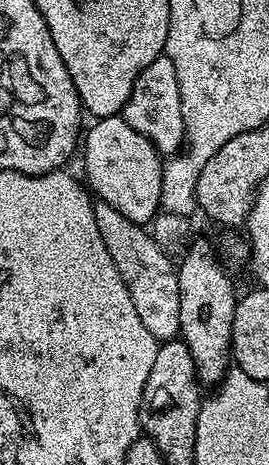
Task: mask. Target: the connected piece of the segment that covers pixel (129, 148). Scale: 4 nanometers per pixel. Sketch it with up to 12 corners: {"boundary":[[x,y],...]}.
{"boundary":[[121,116],[85,131],[86,178],[132,222],[159,209],[146,139]]}

